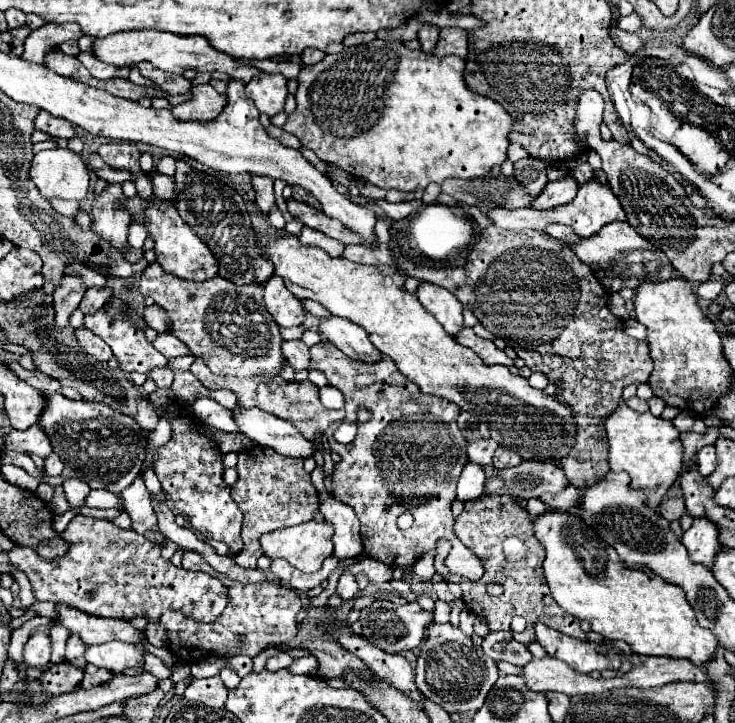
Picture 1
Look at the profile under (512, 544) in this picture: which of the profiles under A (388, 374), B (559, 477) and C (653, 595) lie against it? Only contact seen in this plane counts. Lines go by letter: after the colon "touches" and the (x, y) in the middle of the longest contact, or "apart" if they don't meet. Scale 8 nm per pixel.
A: touches (453, 529)
B: touches (513, 496)
C: touches (544, 576)

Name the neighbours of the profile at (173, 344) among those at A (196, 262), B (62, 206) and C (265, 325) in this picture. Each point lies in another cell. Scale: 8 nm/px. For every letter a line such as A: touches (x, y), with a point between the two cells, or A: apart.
A: apart
B: apart
C: touches (181, 341)

